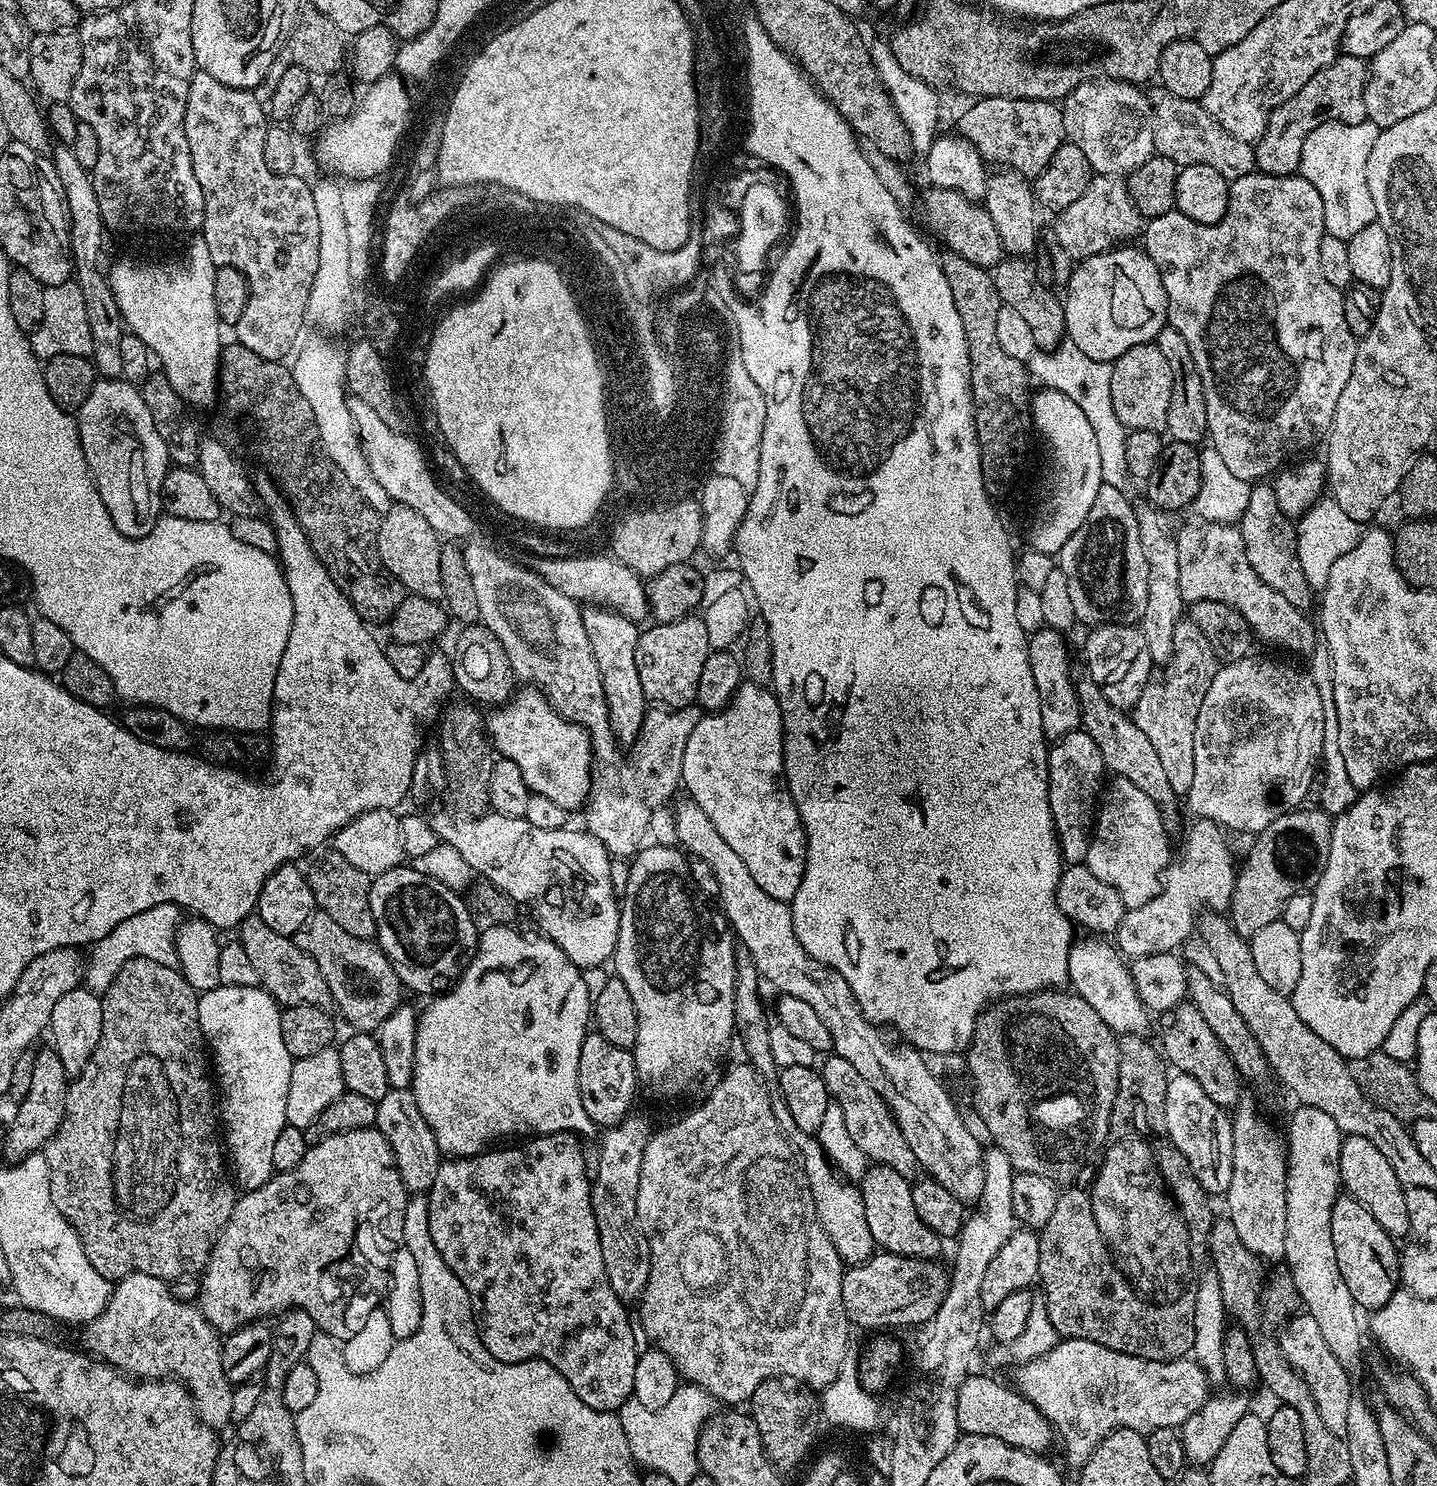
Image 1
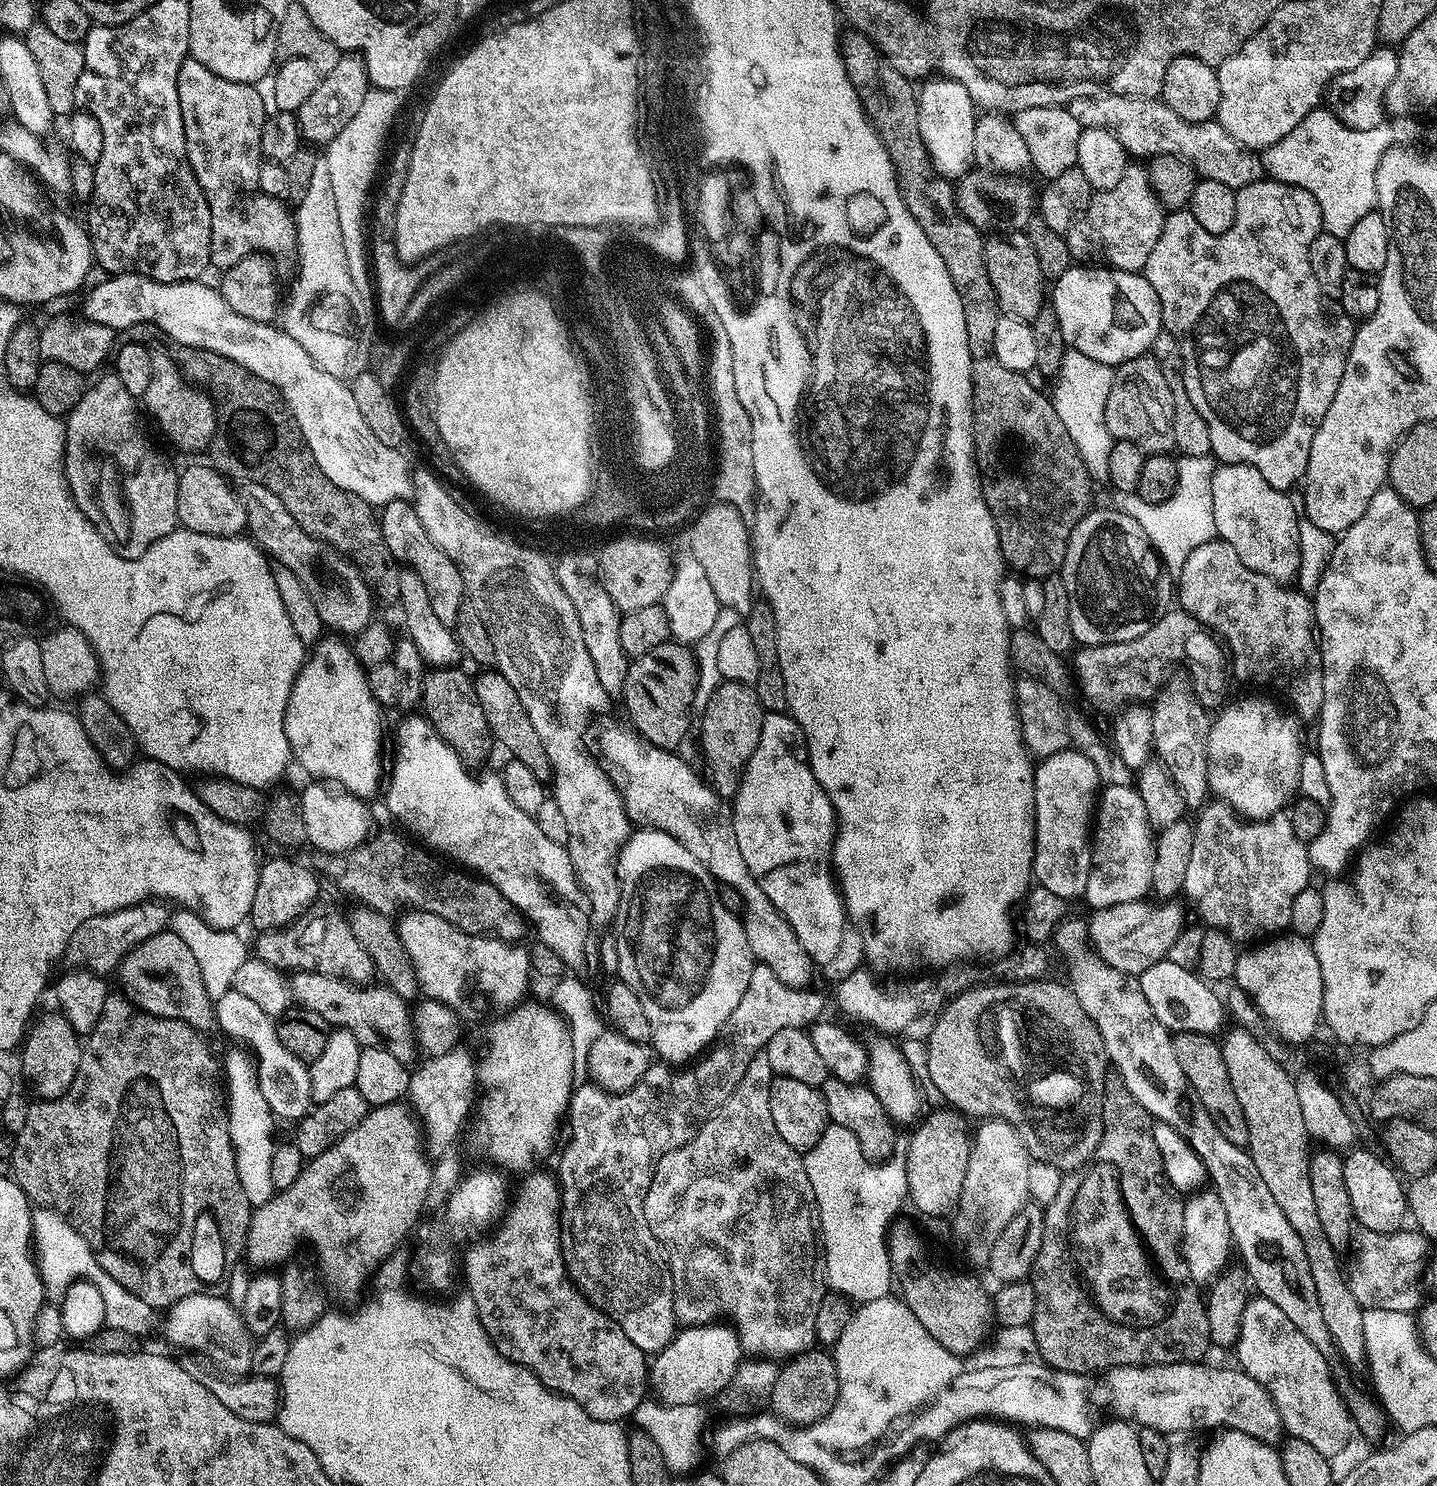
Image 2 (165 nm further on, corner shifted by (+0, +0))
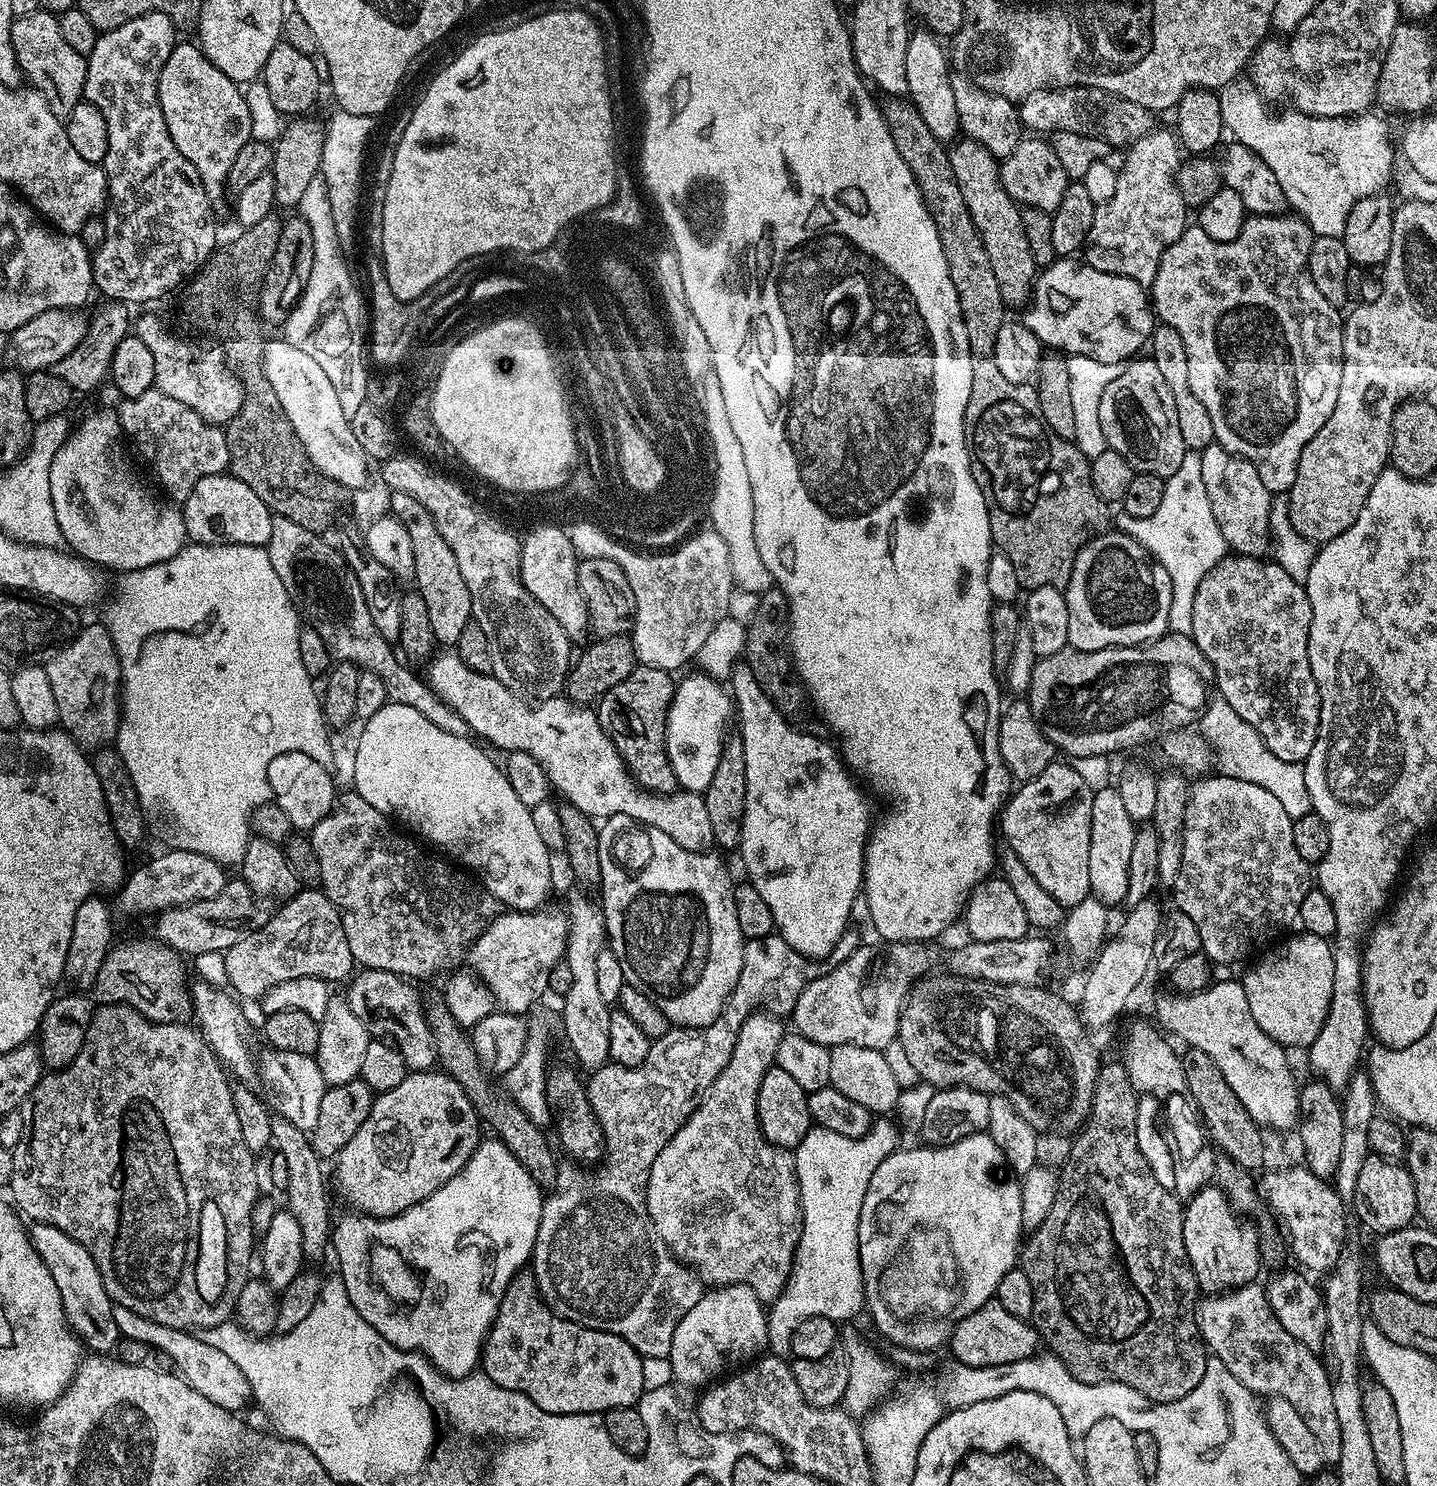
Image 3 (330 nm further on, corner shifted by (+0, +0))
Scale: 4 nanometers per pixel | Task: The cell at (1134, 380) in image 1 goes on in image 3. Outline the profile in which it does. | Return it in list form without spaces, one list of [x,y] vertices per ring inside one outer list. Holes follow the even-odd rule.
[[[1133,358],[1124,364],[1122,374],[1102,390],[1102,398],[1098,402],[1098,422],[1102,426],[1107,447],[1114,449],[1136,472],[1145,472],[1165,478],[1174,474],[1178,466],[1182,466],[1182,458],[1186,451],[1182,442],[1182,433],[1178,427],[1178,409],[1174,407],[1174,394],[1170,394],[1170,386],[1162,379],[1158,366],[1150,358]]]

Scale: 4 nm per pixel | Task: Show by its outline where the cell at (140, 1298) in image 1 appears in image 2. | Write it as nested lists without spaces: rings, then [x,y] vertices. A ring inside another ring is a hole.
[[[196,1292],[193,1296],[186,1296],[181,1300],[177,1301],[176,1304],[172,1305],[170,1308],[167,1309],[166,1315],[168,1317],[164,1320],[164,1336],[166,1339],[169,1340],[172,1344],[177,1344],[180,1348],[189,1348],[192,1352],[201,1352],[202,1355],[205,1356],[208,1360],[213,1360],[214,1363],[217,1364],[218,1367],[221,1368],[221,1373],[227,1374],[229,1377],[232,1378],[244,1378],[249,1375],[252,1371],[252,1346],[254,1343],[254,1337],[251,1332],[248,1331],[248,1328],[244,1324],[244,1320],[241,1318],[237,1305],[235,1303],[231,1304],[228,1300],[223,1300],[222,1297],[216,1296],[220,1294],[213,1294],[212,1292]]]

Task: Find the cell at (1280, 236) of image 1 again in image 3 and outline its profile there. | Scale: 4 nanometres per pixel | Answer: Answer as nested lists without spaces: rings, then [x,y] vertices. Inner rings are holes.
[[[1295,214],[1278,216],[1249,215],[1242,226],[1242,234],[1234,238],[1234,242],[1214,242],[1206,230],[1199,226],[1184,229],[1178,242],[1174,242],[1162,254],[1162,262],[1158,262],[1158,274],[1154,274],[1154,282],[1150,286],[1150,303],[1158,317],[1159,323],[1178,330],[1182,343],[1186,345],[1186,362],[1190,365],[1190,390],[1198,397],[1198,402],[1206,406],[1210,414],[1210,422],[1214,422],[1215,443],[1226,451],[1246,459],[1253,464],[1266,490],[1273,494],[1286,494],[1294,486],[1294,478],[1298,470],[1298,462],[1302,458],[1302,450],[1306,442],[1326,426],[1326,418],[1334,414],[1334,402],[1338,402],[1338,386],[1342,386],[1342,366],[1344,365],[1344,320],[1341,309],[1335,308],[1314,286],[1314,278],[1308,273],[1310,246],[1313,242],[1312,227]]]

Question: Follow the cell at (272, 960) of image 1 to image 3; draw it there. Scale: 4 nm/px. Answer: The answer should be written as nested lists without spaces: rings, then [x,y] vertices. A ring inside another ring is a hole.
[[[365,968],[351,977],[348,986],[346,999],[350,1010],[362,1018],[369,1033],[380,1038],[390,1038],[391,1043],[404,1055],[404,1061],[411,1071],[427,1072],[437,1063],[434,1038],[425,1012],[426,1004],[424,1000],[420,1001],[415,983],[393,972]]]

